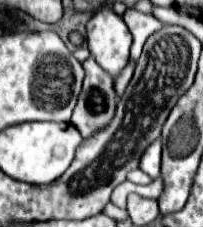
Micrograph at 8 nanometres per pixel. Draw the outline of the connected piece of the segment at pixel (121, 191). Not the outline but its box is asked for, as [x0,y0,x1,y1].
[110,182,146,208]

